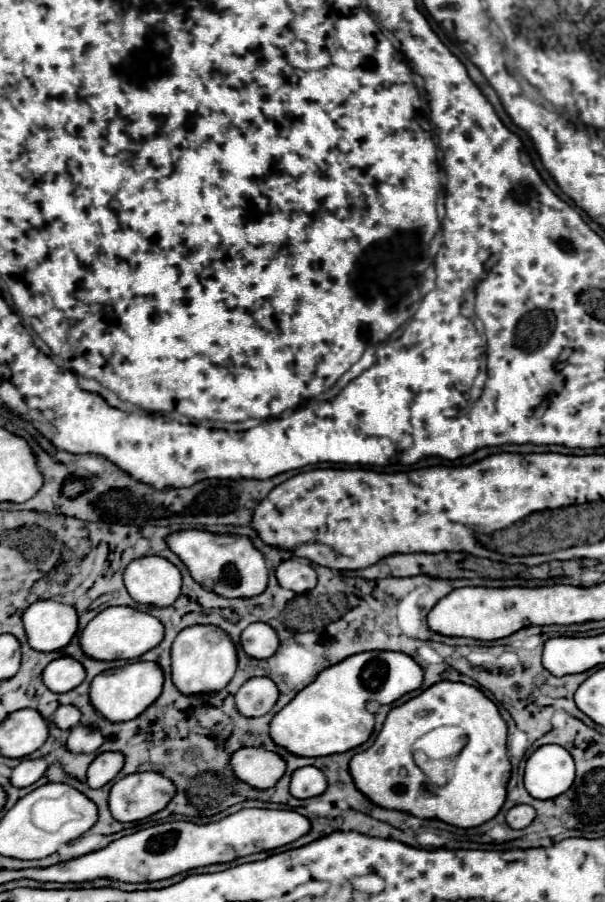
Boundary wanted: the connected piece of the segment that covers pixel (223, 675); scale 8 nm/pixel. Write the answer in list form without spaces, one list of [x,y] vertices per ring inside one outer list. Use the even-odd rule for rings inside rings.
[[[197,625],[187,627],[177,635],[171,645],[171,679],[179,693],[183,695],[211,695],[221,691],[237,669],[237,651],[233,641],[217,627]]]

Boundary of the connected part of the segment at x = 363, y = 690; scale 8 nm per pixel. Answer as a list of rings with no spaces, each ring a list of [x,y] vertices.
[[[365,651],[365,653],[351,655],[349,659],[321,671],[321,675],[317,675],[317,679],[313,683],[309,683],[305,689],[301,689],[279,713],[275,713],[275,717],[271,719],[269,735],[279,747],[285,747],[289,753],[299,755],[299,757],[323,757],[323,755],[333,755],[333,753],[343,753],[343,751],[355,749],[371,737],[373,725],[375,725],[375,715],[367,711],[365,703],[369,699],[379,701],[381,705],[393,703],[399,697],[403,697],[405,693],[419,689],[421,681],[423,681],[421,667],[405,653]]]

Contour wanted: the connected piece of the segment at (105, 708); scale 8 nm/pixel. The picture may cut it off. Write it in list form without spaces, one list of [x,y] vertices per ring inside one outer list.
[[[147,661],[127,663],[123,667],[97,675],[91,681],[89,701],[91,701],[93,709],[99,715],[103,715],[107,721],[121,723],[121,721],[129,721],[129,719],[135,719],[137,715],[141,715],[141,711],[145,711],[157,699],[157,695],[161,695],[161,683],[163,683],[161,669],[153,667],[153,663],[147,663]]]

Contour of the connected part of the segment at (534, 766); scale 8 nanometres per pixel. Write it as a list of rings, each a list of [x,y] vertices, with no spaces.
[[[543,745],[527,759],[525,789],[535,799],[555,799],[573,785],[573,779],[573,757],[559,745]]]

